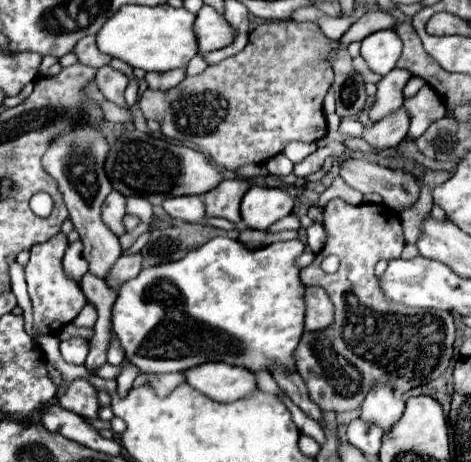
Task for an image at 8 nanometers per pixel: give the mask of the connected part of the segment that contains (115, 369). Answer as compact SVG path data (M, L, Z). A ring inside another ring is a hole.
M102 364L102 366L100 366L100 368L96 368L94 372L96 372L96 376L100 376L100 378L106 378L106 380L114 380L114 378L118 378L118 374L120 374L120 366Z

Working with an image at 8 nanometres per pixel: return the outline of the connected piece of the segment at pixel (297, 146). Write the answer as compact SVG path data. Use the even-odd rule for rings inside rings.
M288 142L288 146L284 146L282 154L288 156L292 162L300 162L304 160L308 154L312 154L318 146L316 144L302 144L302 142Z

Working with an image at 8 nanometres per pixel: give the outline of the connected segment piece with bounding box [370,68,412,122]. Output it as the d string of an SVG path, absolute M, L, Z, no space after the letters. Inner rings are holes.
M394 68L392 72L388 72L380 82L378 82L378 92L376 92L376 100L374 106L370 110L370 120L378 122L382 118L386 118L388 114L396 112L398 108L402 108L404 104L404 86L410 80L410 72L408 70L400 70Z

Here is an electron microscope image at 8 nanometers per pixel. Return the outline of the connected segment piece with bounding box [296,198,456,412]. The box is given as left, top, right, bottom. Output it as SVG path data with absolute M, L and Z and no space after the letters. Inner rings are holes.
M330 200L324 210L324 226L328 232L328 242L324 250L316 256L316 260L302 268L304 272L304 284L306 286L320 286L328 292L332 298L336 312L334 312L334 324L328 326L322 332L304 332L304 338L296 350L298 360L298 374L304 378L310 398L324 410L324 412L348 412L360 408L366 394L376 384L390 384L394 392L404 394L412 390L414 386L426 384L428 380L434 380L442 376L448 368L448 362L452 358L452 344L454 344L454 318L448 310L424 310L424 308L406 308L396 306L394 302L388 302L384 294L380 294L378 278L374 274L374 266L378 260L392 260L401 257L406 245L403 228L400 222L400 214L392 208L386 208L384 204L360 204L352 206L344 200ZM328 254L336 254L340 258L340 268L336 274L324 274L320 268L322 258ZM350 366L354 366L358 372L350 372Z

